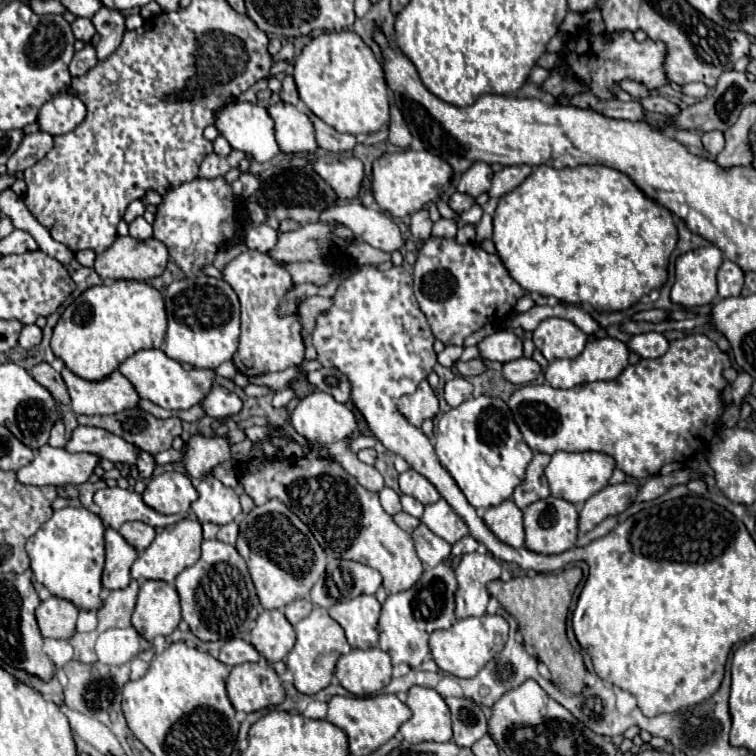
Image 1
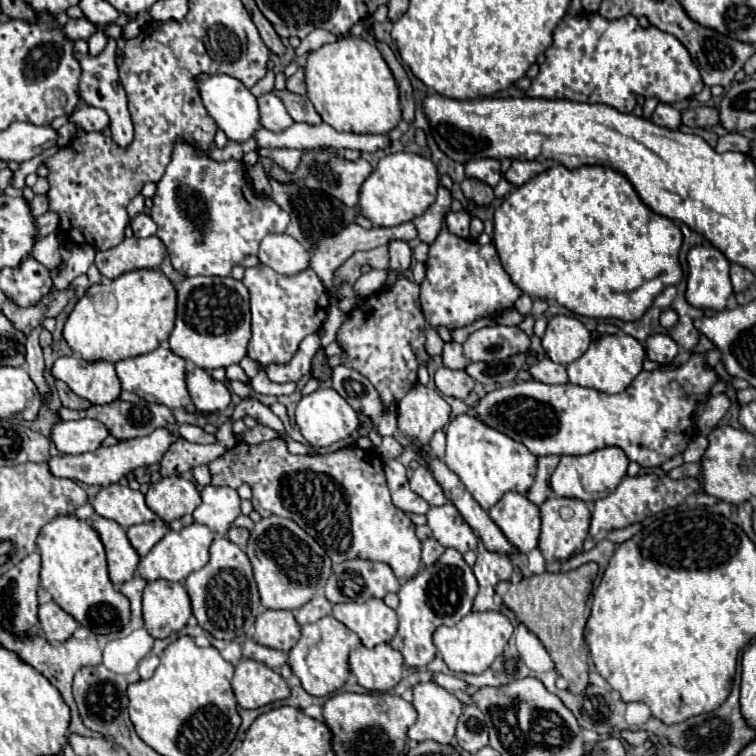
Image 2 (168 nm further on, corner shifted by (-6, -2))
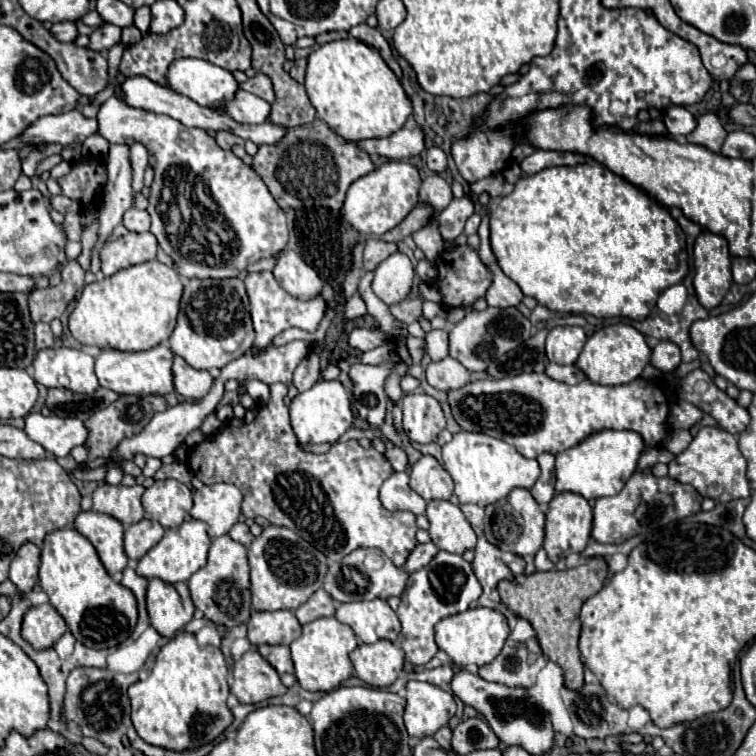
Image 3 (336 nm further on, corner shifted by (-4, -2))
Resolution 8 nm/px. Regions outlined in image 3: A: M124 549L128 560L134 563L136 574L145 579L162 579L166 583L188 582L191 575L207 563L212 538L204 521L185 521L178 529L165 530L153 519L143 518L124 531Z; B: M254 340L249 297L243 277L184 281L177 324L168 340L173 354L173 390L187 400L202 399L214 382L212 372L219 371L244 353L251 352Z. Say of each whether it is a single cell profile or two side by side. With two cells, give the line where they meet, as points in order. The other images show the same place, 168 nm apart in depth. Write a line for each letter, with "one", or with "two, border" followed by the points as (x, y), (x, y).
A: two, border (165, 530), (161, 537), (135, 564)
B: two, border (173, 354), (181, 356), (195, 368), (212, 371)

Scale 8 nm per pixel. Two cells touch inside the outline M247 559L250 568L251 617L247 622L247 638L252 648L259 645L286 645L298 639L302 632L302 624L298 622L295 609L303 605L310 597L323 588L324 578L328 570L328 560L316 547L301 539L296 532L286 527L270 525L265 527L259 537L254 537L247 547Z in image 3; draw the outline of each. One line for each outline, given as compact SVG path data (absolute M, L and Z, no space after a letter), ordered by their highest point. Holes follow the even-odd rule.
M270 525L259 537L254 537L247 547L250 568L250 592L252 611L273 612L289 610L295 612L310 597L323 588L328 570L328 560L316 547L301 539L296 532L286 527Z
M279 610L273 612L252 611L247 622L247 638L252 648L259 645L286 645L298 639L302 624L295 612Z

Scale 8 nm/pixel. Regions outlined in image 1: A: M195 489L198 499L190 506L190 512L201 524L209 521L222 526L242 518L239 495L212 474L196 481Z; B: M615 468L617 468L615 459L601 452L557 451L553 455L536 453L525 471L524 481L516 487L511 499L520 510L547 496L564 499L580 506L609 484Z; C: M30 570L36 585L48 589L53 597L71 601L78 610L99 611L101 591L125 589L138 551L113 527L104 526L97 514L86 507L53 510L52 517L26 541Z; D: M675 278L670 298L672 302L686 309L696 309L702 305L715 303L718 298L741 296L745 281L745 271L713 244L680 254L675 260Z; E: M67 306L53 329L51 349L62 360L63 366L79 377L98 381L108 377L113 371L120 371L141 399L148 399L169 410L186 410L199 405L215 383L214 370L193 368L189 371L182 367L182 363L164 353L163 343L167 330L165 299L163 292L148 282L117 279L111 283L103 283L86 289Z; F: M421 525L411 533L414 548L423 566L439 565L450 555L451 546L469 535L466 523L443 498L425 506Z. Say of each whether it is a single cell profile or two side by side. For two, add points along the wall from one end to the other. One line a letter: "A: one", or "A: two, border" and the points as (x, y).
A: one
B: two, border (551, 455), (544, 470), (549, 495)
C: two, border (105, 526), (103, 530), (104, 563), (100, 575), (100, 582), (103, 587)
D: two, border (725, 258), (716, 272), (716, 287), (719, 297)
E: two, border (162, 348), (141, 348), (128, 356), (117, 369)
F: two, border (421, 524), (425, 524), (451, 545)

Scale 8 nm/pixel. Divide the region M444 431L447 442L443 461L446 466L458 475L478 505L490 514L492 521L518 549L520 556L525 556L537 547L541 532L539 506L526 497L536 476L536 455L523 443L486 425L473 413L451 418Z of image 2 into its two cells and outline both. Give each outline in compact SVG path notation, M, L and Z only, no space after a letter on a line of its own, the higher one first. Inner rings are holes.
M475 414L456 415L444 428L447 437L443 461L454 471L478 505L487 512L509 492L526 496L534 483L537 470L536 455L508 435L482 422Z
M516 492L502 495L487 512L508 541L525 556L538 545L541 532L539 506Z

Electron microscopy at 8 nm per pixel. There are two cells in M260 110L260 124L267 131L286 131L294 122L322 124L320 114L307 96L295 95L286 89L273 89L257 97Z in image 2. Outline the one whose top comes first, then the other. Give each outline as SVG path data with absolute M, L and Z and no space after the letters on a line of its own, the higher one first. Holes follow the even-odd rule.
M273 89L271 93L276 94L278 98L282 99L282 102L285 103L288 113L290 113L290 118L294 119L294 122L306 124L323 123L320 114L316 112L314 105L312 105L307 96L295 95L286 89L283 91L277 91L277 89Z
M266 93L257 97L260 110L260 124L267 131L281 132L286 131L294 119L290 118L290 113L285 107L282 99L274 93Z

